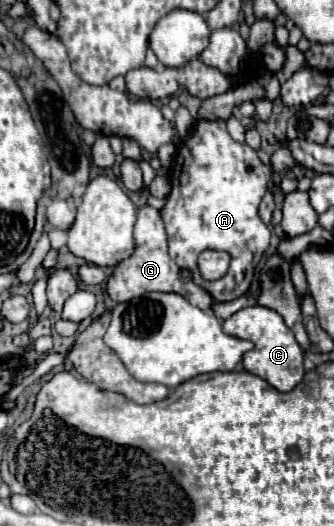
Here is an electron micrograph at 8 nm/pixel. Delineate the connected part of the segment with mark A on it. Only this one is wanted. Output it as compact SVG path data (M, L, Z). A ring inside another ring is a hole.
M200 118L192 134L180 144L178 156L170 168L170 194L160 216L168 236L168 254L180 266L192 272L192 280L208 290L216 302L236 300L242 292L246 266L256 252L266 252L270 228L258 216L258 204L268 188L270 168L258 154L230 138L226 120ZM202 250L226 250L232 256L230 270L224 278L206 282L198 272L198 254Z

